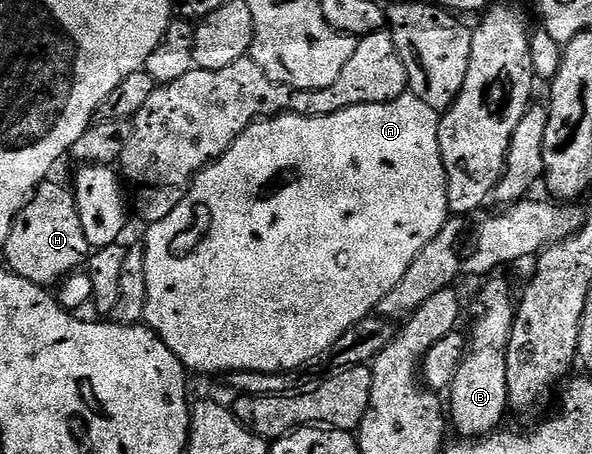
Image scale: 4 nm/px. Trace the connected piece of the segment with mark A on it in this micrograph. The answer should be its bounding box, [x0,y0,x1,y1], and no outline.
[142,94,450,374]

